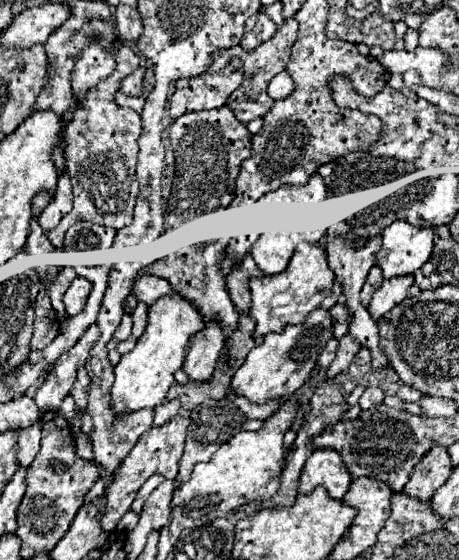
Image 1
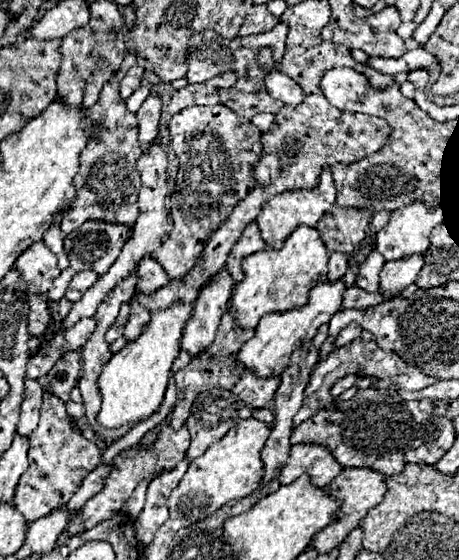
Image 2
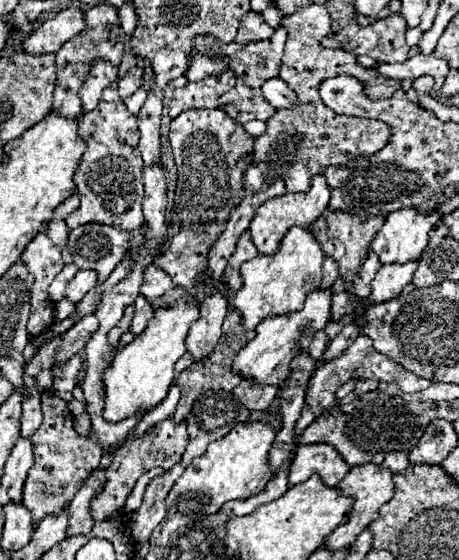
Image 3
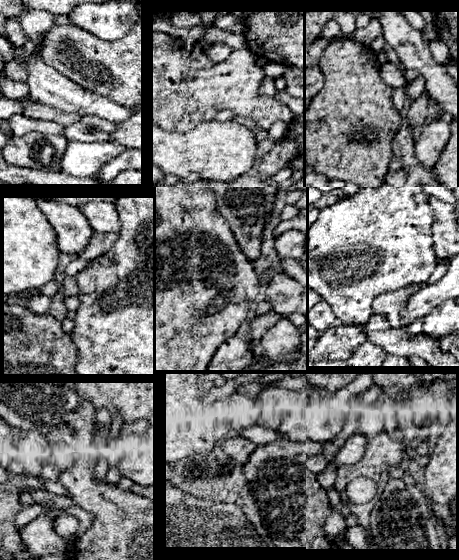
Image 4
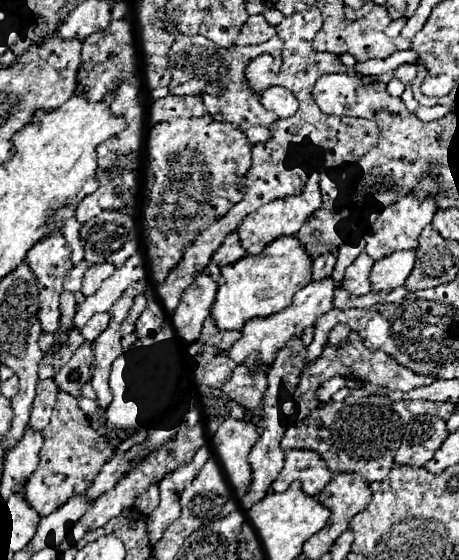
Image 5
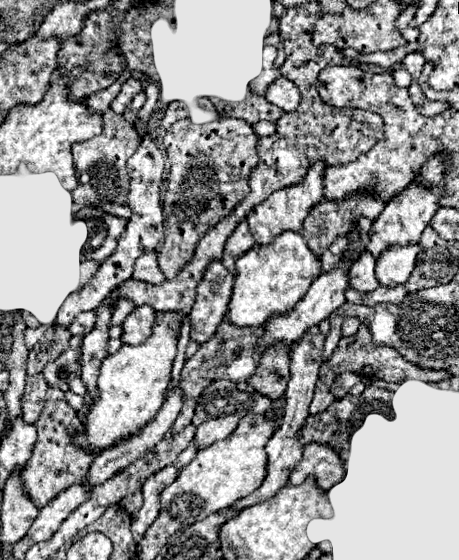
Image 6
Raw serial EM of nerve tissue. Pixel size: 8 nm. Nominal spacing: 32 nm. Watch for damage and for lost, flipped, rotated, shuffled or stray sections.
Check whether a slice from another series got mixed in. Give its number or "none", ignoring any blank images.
4

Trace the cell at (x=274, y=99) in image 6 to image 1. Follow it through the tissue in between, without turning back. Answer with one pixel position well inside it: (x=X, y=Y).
(x=282, y=86)

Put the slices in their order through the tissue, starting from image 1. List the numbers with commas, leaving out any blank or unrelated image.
1, 3, 2, 5, 6

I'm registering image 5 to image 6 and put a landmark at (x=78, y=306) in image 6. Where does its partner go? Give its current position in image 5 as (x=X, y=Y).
(x=93, y=308)

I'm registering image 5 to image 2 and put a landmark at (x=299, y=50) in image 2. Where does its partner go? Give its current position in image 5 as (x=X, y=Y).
(x=293, y=61)

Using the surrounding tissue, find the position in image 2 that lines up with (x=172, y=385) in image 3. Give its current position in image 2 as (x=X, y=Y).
(x=168, y=388)

